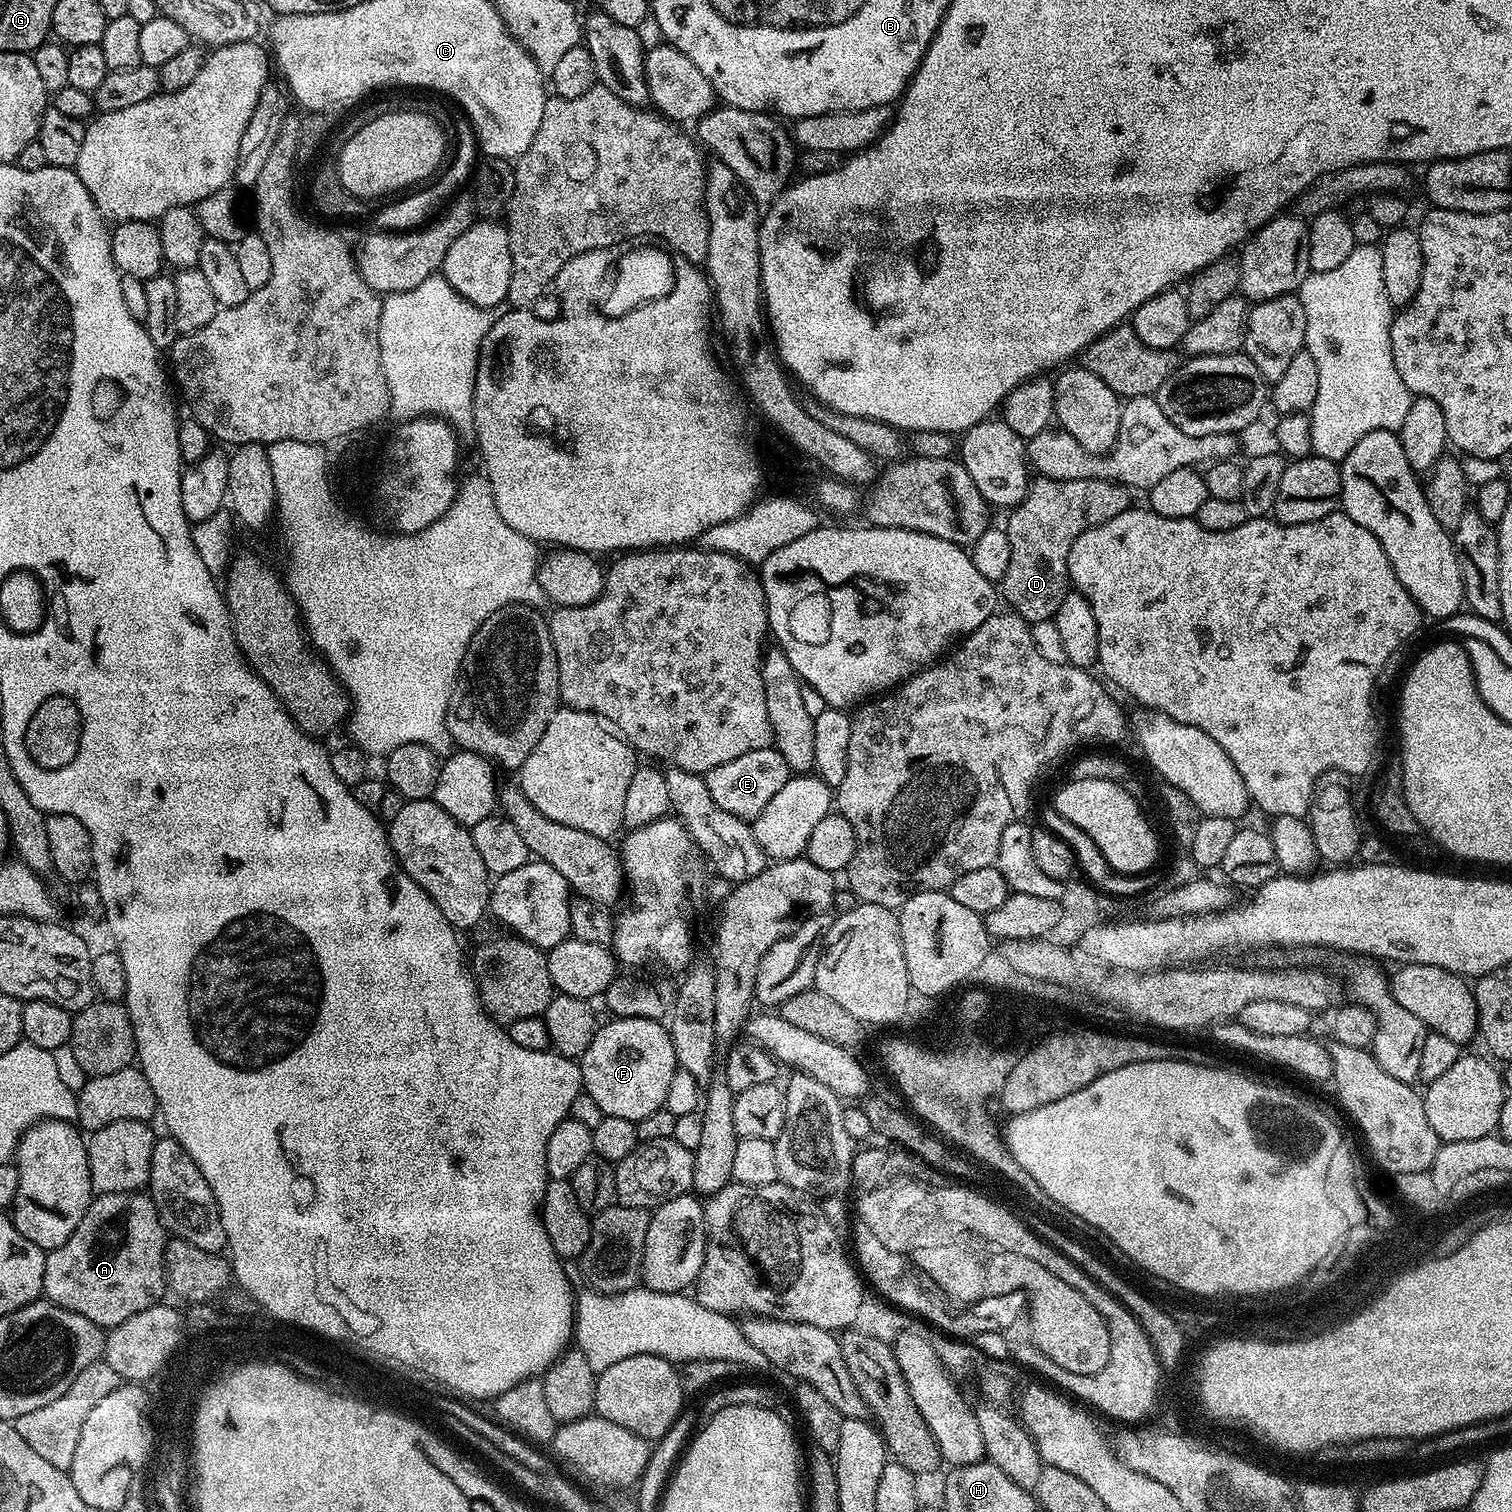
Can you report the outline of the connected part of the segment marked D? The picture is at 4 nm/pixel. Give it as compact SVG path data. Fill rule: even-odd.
M1037 475L1029 483L1024 500L1007 513L1010 566L1006 566L1002 581L1002 596L1003 599L1004 596L1008 599L1007 607L1032 626L1037 626L1036 624L1042 623L1043 620L1051 621L1058 606L1062 606L1062 598L1070 590L1068 559L1074 542L1087 528L1106 522L1133 507L1134 500L1131 495L1133 496L1133 493L1127 487L1114 480L1059 481L1058 478Z

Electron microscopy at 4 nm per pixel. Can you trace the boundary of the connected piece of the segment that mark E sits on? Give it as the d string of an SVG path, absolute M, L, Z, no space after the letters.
M775 746L750 750L750 754L742 754L742 758L734 758L734 762L722 762L722 766L714 766L714 770L706 774L710 798L714 798L714 802L722 806L722 810L745 818L760 816L774 794L778 794L778 790L786 786L789 778L786 758L782 758Z

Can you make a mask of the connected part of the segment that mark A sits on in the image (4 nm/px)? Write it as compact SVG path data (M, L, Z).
M147 1191L99 1193L68 1241L45 1255L43 1295L105 1330L134 1318L166 1292L164 1228L166 1232L165 1221Z

